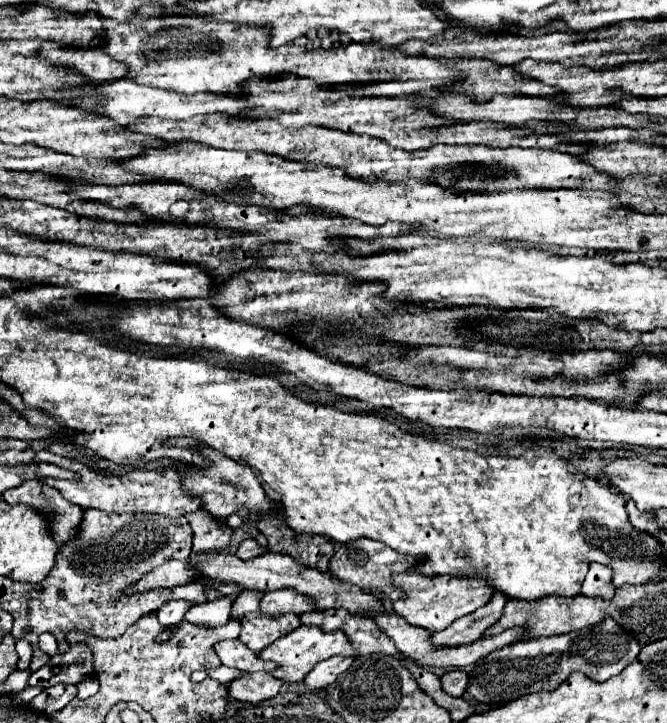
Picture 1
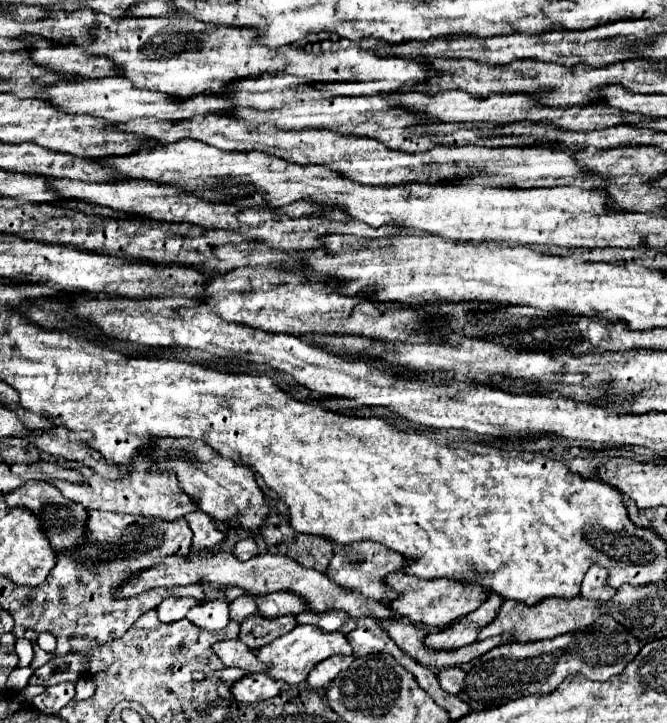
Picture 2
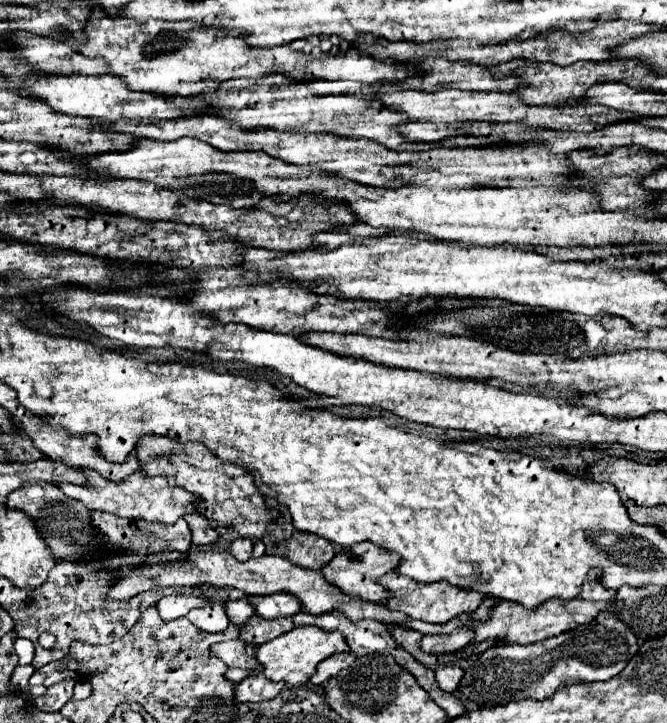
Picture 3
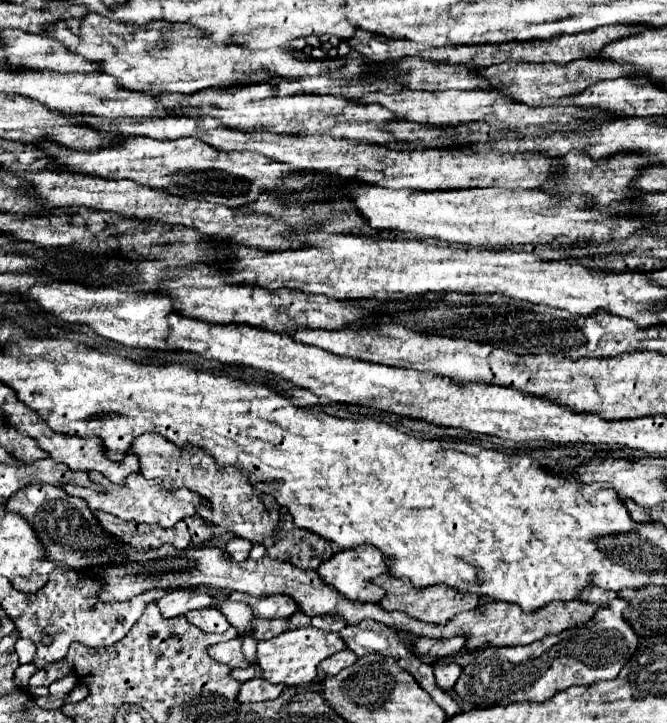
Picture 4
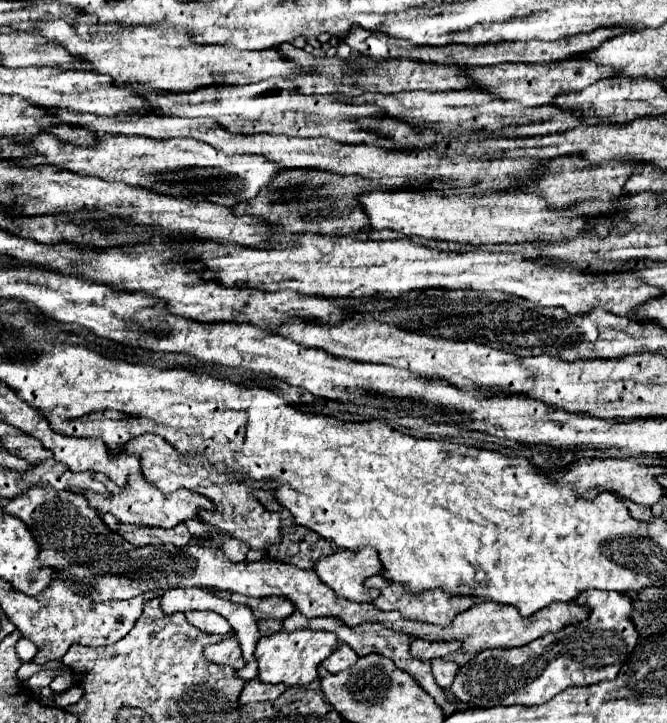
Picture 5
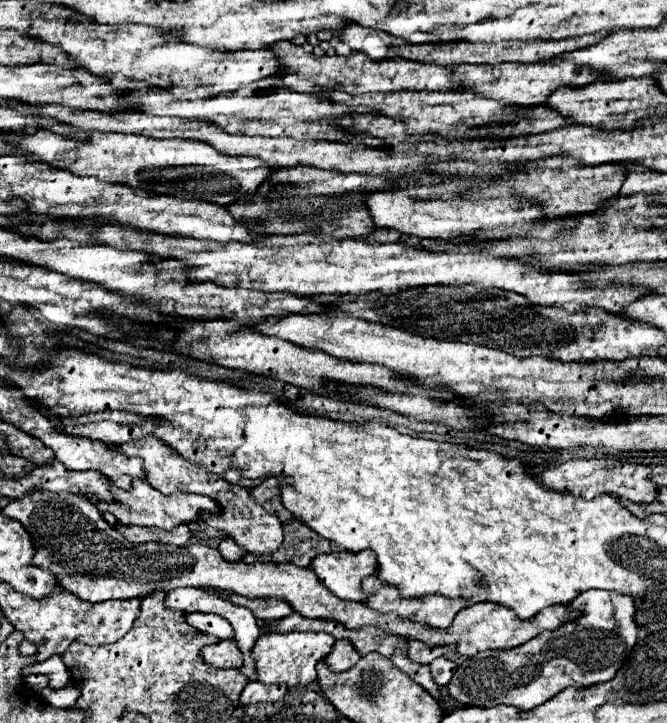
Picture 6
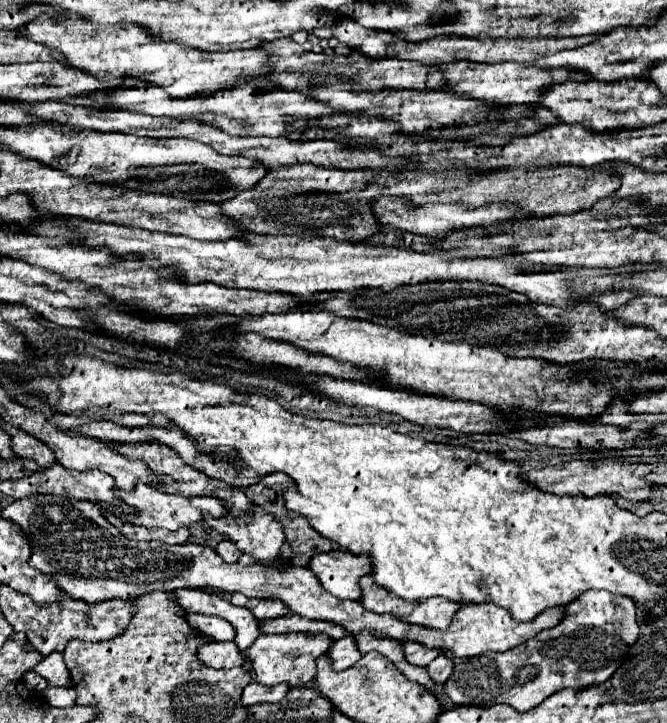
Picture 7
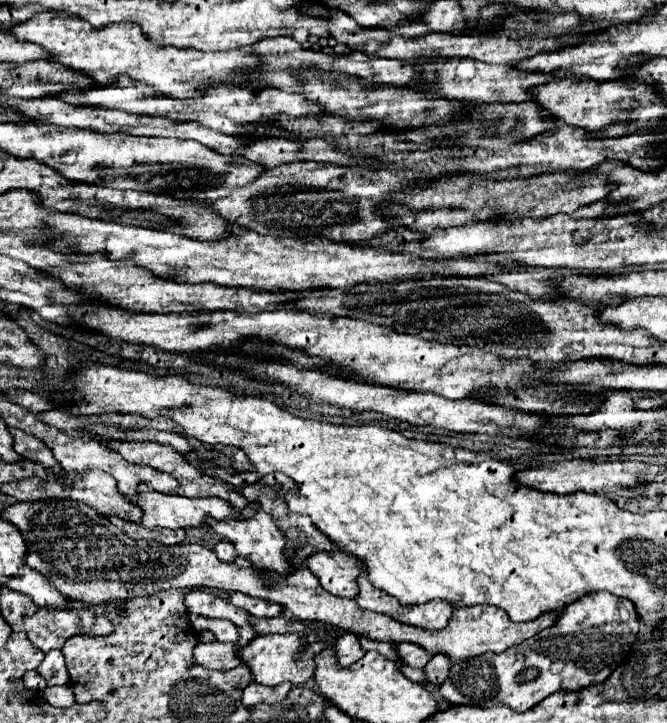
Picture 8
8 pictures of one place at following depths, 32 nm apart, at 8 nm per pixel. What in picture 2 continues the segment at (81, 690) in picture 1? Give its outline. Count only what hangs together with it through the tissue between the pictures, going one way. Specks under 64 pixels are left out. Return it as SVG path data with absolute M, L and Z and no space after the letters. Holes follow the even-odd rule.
M78 680L76 682L76 696L74 700L84 700L84 698L90 698L94 694L94 684L88 682L88 680Z

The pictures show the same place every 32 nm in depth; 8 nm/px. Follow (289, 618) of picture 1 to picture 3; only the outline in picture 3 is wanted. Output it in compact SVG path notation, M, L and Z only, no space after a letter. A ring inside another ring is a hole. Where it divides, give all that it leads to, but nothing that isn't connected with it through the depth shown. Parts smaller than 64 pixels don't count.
M252 616L248 620L248 624L240 630L240 638L244 642L252 642L252 644L262 644L268 642L284 632L292 630L292 618L274 618L274 620L264 620L260 616Z

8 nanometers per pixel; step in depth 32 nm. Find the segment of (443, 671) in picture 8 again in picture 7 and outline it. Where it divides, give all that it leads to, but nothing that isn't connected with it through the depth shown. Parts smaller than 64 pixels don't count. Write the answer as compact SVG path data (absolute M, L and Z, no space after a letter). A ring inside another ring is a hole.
M440 654L440 656L436 656L426 668L428 668L428 674L432 676L432 682L440 686L440 684L444 684L444 682L450 678L452 666L454 666L454 662L452 662L448 656Z

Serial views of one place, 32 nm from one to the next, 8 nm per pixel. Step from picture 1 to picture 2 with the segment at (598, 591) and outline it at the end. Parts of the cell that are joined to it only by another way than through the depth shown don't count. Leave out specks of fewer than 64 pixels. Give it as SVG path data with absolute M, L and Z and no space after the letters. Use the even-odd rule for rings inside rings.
M592 566L586 572L586 578L582 582L582 594L590 600L610 600L614 596L614 588L606 584L606 568L602 566Z

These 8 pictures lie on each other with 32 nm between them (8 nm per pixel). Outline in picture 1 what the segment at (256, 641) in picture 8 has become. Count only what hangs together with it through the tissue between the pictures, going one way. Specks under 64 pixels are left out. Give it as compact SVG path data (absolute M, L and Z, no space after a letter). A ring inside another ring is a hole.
M300 626L296 628L296 632L290 632L288 636L282 636L280 640L276 640L276 644L270 644L268 648L264 648L264 652L260 652L258 656L262 660L270 660L276 664L276 670L272 670L272 676L282 680L282 682L288 682L288 684L294 684L294 682L304 682L304 678L308 676L308 672L322 660L330 658L330 656L356 656L348 636L342 632L342 630L336 630L336 632L324 632L316 626Z

